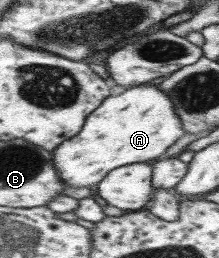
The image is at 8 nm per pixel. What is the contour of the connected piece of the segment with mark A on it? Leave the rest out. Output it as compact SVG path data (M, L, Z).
M157 85L116 90L91 111L82 129L51 150L51 162L66 187L97 185L110 170L131 163L152 163L184 135L173 101Z

